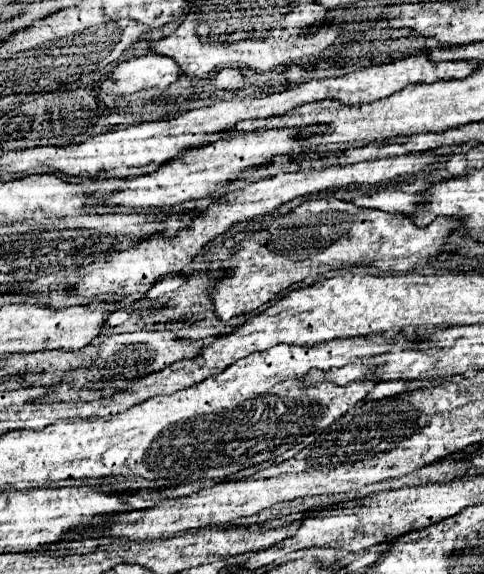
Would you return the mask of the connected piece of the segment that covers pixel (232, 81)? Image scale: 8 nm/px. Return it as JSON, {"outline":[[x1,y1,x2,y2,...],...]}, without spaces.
{"outline":[[224,68,216,74,214,88,218,88,218,90,240,90,242,88,242,74,236,68]]}

